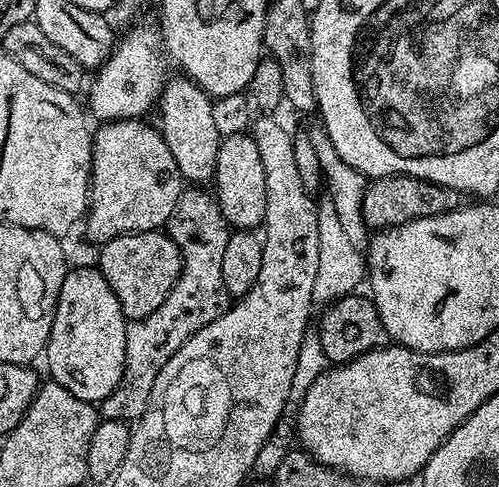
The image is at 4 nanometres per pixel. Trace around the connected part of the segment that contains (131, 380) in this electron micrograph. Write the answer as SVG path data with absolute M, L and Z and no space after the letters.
M199 187L186 188L174 207L174 213L167 222L166 234L182 253L182 273L179 274L179 279L173 289L170 290L169 296L149 317L128 320L126 325L126 369L118 390L99 404L100 416L103 419L137 421L148 405L148 395L152 391L153 381L156 380L157 373L164 367L165 362L173 357L177 349L193 333L199 332L205 325L211 324L230 307L231 298L222 280L222 257L225 254L226 242L231 228L225 221L219 203L216 202L214 196L210 192L201 191L201 189Z

